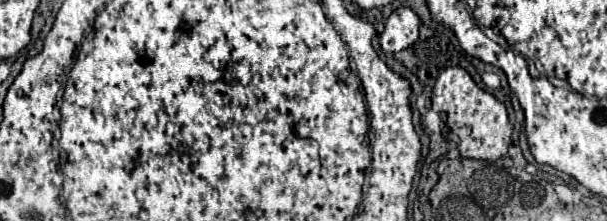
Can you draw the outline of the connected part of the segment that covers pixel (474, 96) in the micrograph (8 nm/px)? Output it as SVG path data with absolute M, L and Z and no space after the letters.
M449 67L437 77L431 95L431 105L435 111L443 111L447 115L447 125L459 137L457 149L463 157L497 161L507 153L513 133L508 113L501 101L497 101L491 93L475 85L475 81L465 69Z

